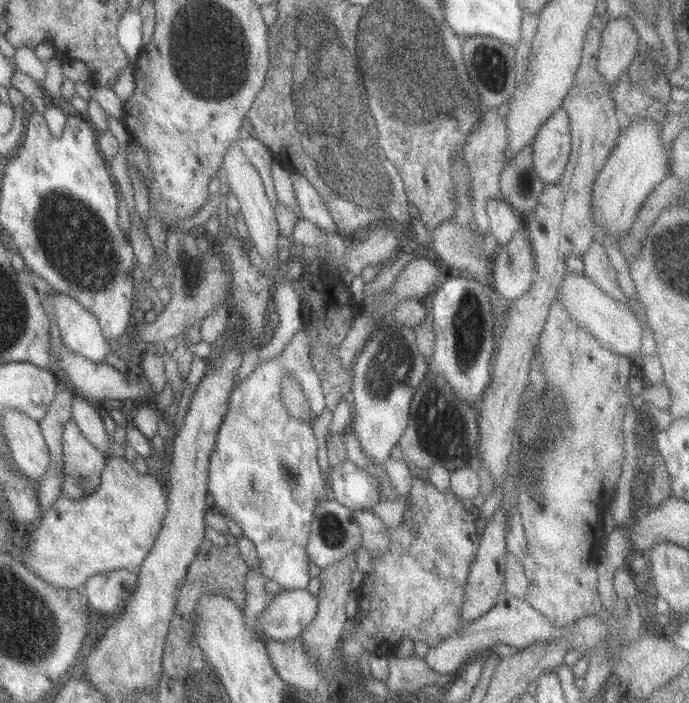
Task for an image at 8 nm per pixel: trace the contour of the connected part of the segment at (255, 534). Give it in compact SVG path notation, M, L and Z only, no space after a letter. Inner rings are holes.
M301 329L298 330L294 337L285 345L283 350L275 355L275 358L270 358L264 362L259 362L254 370L249 373L249 375L238 385L233 387L231 394L229 394L229 402L227 402L227 412L218 428L217 435L215 436L215 447L209 455L208 469L207 469L207 494L211 495L211 500L213 500L213 506L219 510L219 514L231 518L231 521L237 524L240 529L242 536L245 536L247 540L251 540L253 546L255 547L255 552L257 555L258 571L261 576L267 580L269 586L269 580L272 580L276 587L284 589L305 589L307 582L310 579L310 572L308 567L308 558L306 556L305 545L308 541L309 526L311 525L311 519L313 519L313 511L315 511L315 506L322 498L326 496L327 490L325 490L324 477L319 471L319 466L316 461L316 450L317 444L311 429L310 422L313 418L319 416L323 409L326 407L324 395L320 388L319 378L315 374L314 369L311 367L309 360L310 353L310 343L312 342L312 334L314 334L313 329ZM283 378L295 378L295 382L299 384L299 390L303 394L303 402L307 404L307 410L309 410L309 419L307 421L295 420L291 416L287 415L285 407L283 407L283 400L281 400L281 386L283 386Z

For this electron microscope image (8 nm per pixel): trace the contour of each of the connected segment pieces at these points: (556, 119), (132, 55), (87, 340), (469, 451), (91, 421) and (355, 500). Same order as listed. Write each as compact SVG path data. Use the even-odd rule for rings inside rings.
M559 108L551 113L535 133L531 162L543 185L553 185L565 170L570 155L568 116Z
M126 10L115 27L115 40L121 51L134 63L142 50L142 24L137 10Z
M49 293L51 315L62 345L71 352L94 363L100 363L111 352L102 337L100 326L93 314L66 294Z
M426 374L415 388L408 414L407 427L396 445L401 453L401 461L405 462L407 466L415 468L418 472L418 468L429 468L439 464L449 473L458 468L470 468L471 470L477 468L479 458L477 458L477 422L473 420L475 410L471 410L471 406L467 402L463 402L455 396L455 392L447 386L447 381L443 380L443 376Z
M74 397L70 405L70 420L76 424L80 434L95 447L104 458L108 457L107 445L110 436L107 436L101 418L87 401Z
M343 461L331 467L329 490L333 500L353 511L370 511L378 503L379 481L366 470Z

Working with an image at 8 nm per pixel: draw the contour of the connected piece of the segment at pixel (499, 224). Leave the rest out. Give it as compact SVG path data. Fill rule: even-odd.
M487 200L484 211L489 221L485 231L493 234L497 246L507 244L524 221L524 218L503 200Z

